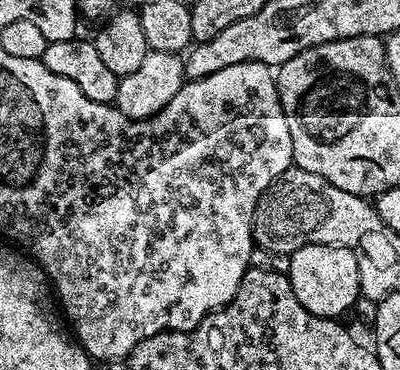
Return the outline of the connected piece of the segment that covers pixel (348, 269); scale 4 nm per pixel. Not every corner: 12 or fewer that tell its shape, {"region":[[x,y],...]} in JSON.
{"region":[[331,244],[290,253],[292,290],[338,318],[362,287],[356,254]]}

